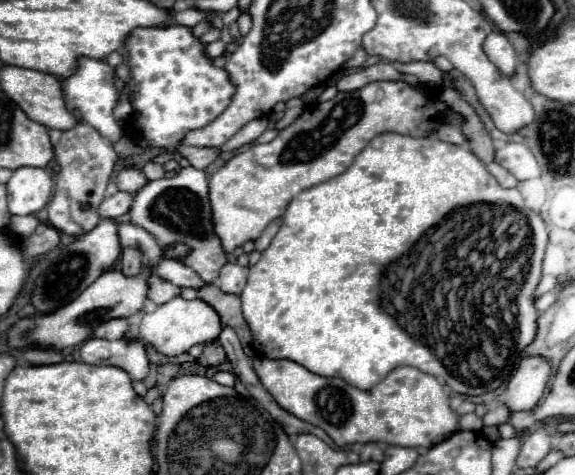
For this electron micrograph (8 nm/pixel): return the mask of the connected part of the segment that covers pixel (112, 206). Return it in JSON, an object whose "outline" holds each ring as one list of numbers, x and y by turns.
{"outline":[[118,191,116,195,104,199,98,207,98,215,102,219,116,219,116,217,122,217,124,213,128,213,130,205,132,205,132,195,130,193,124,193,124,191]]}

